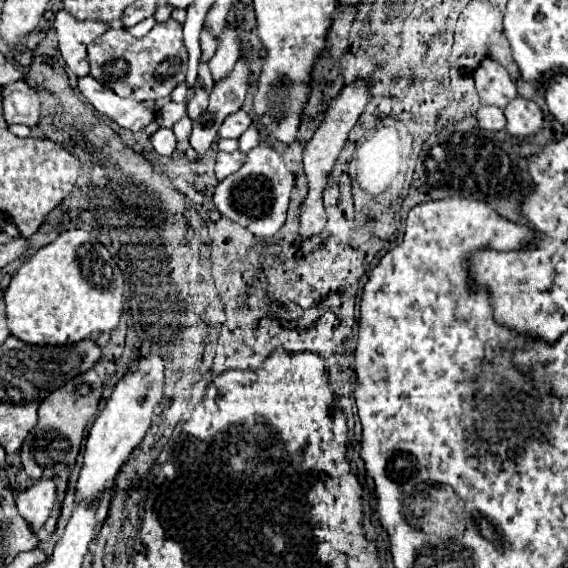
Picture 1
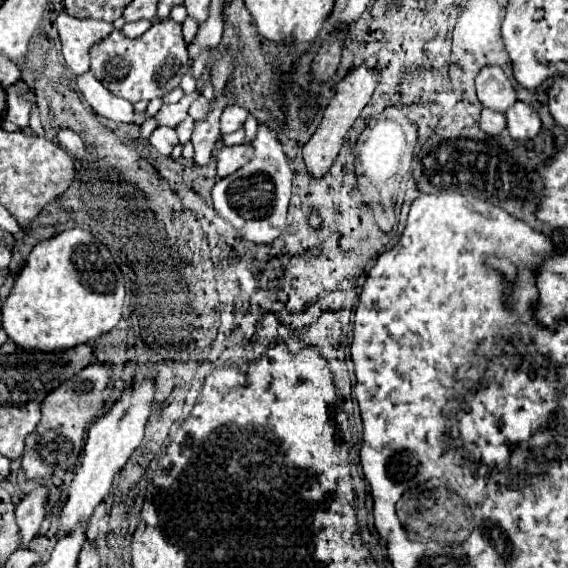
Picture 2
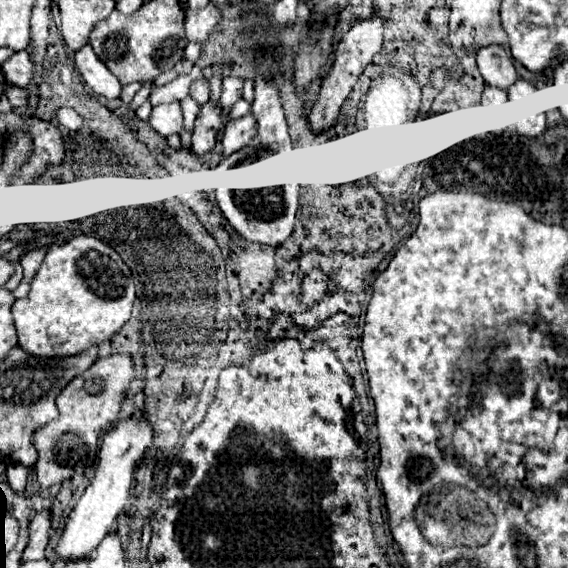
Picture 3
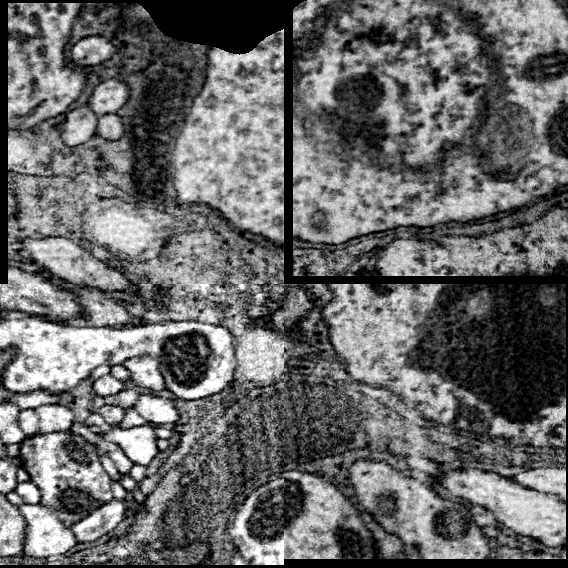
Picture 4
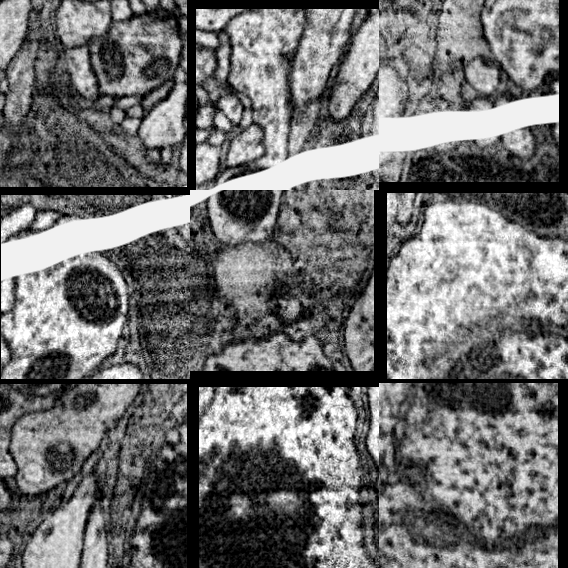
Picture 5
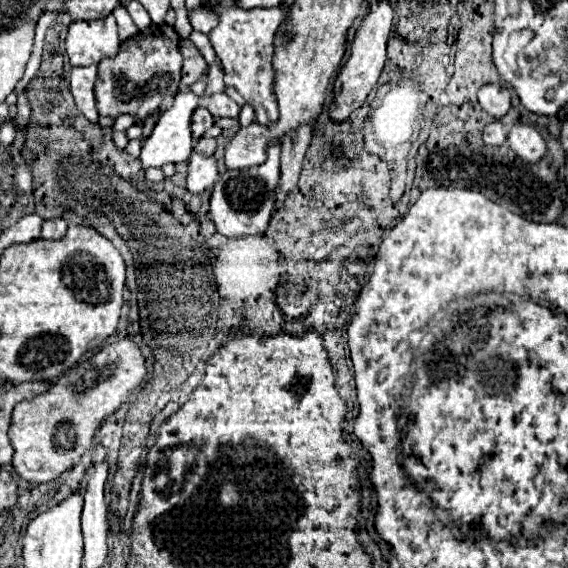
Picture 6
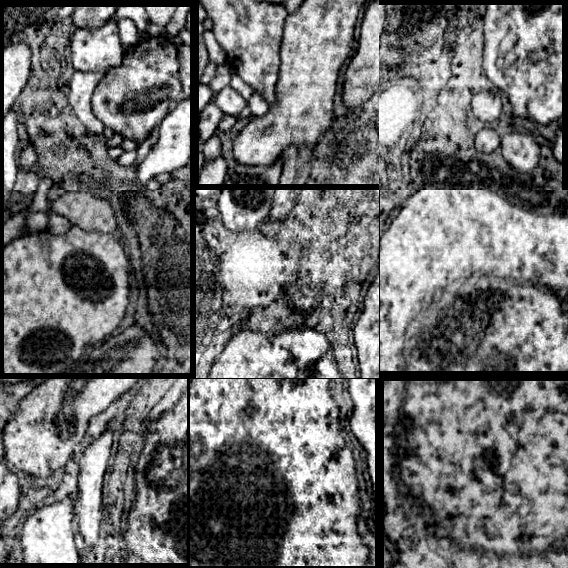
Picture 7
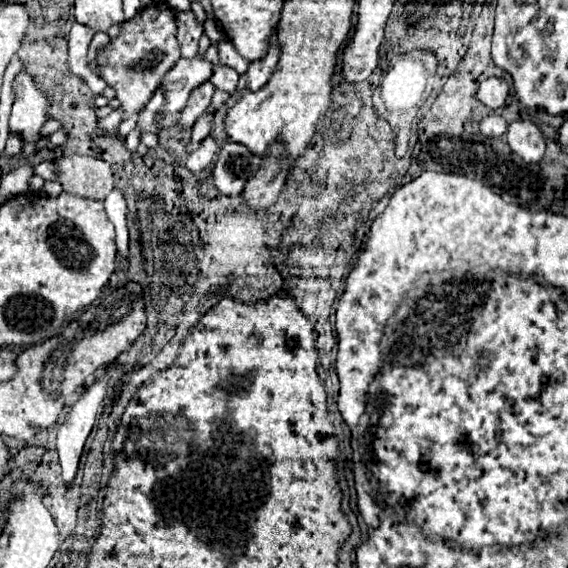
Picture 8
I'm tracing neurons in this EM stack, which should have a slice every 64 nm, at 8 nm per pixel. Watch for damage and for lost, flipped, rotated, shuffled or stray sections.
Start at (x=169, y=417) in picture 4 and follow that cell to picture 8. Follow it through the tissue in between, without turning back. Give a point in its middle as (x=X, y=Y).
(x=197, y=162)

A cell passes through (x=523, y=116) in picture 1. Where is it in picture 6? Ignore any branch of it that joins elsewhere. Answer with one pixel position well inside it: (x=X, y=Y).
(x=529, y=145)

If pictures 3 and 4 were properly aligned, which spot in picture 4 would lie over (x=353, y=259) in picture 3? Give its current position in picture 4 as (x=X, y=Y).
(x=249, y=266)

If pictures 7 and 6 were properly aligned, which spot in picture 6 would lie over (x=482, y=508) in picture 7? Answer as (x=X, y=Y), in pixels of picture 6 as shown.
(x=477, y=506)

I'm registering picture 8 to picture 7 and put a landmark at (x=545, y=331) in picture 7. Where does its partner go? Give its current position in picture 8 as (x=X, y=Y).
(x=531, y=328)

